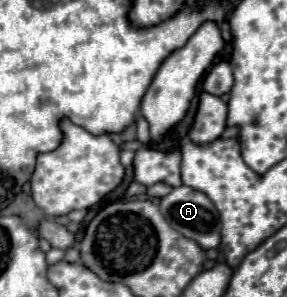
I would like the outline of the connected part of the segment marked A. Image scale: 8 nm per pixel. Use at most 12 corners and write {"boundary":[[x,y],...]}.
{"boundary":[[180,185],[160,199],[172,229],[202,249],[220,245],[220,215]]}

